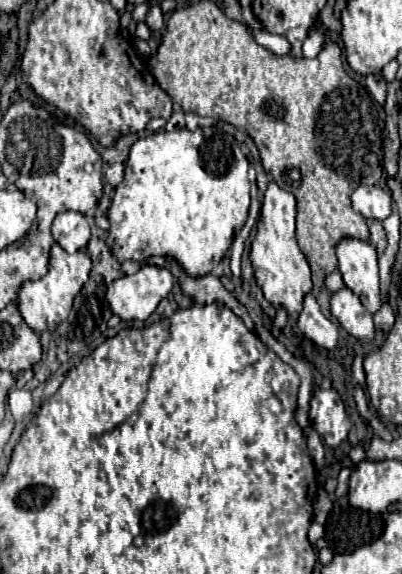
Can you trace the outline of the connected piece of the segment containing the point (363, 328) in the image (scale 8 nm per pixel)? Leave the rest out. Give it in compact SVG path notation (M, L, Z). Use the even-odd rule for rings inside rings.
M343 287L337 293L333 293L331 315L357 341L371 341L375 337L373 315L361 305L359 297L351 289Z

